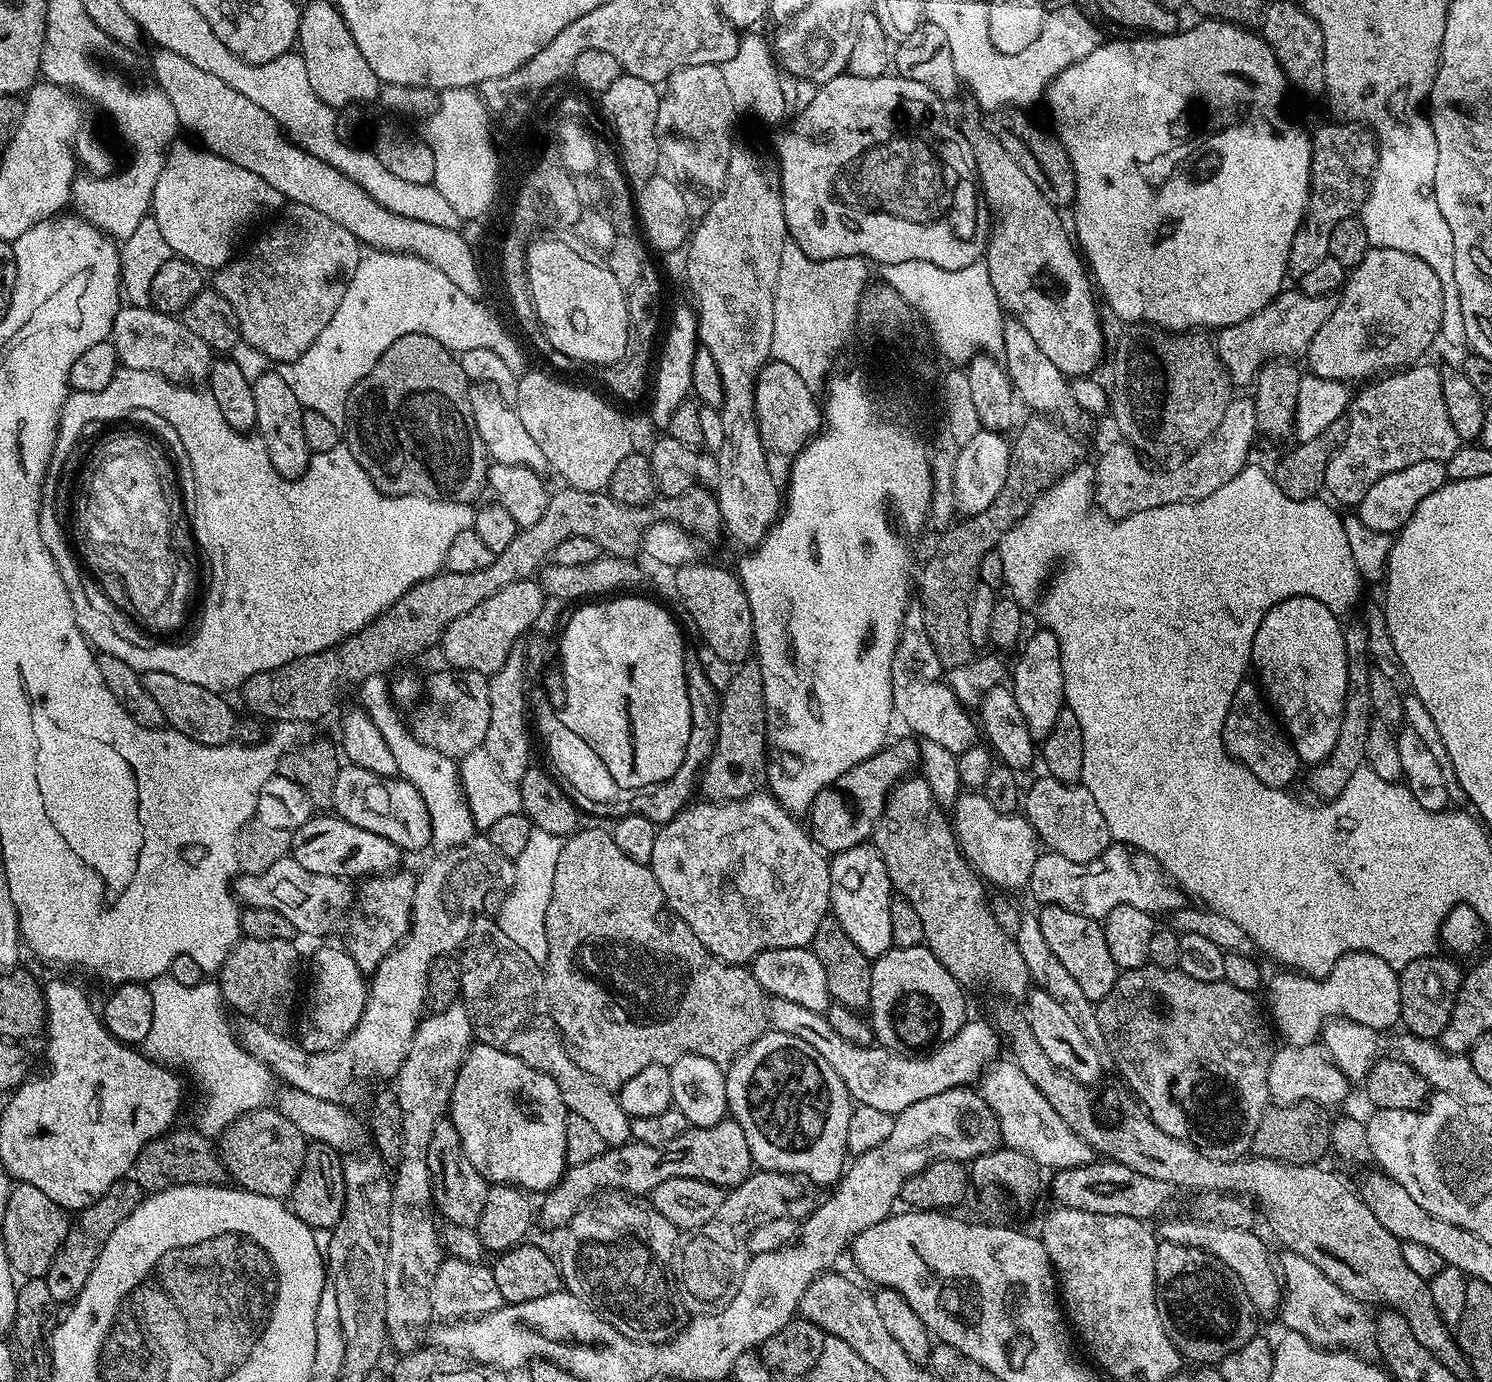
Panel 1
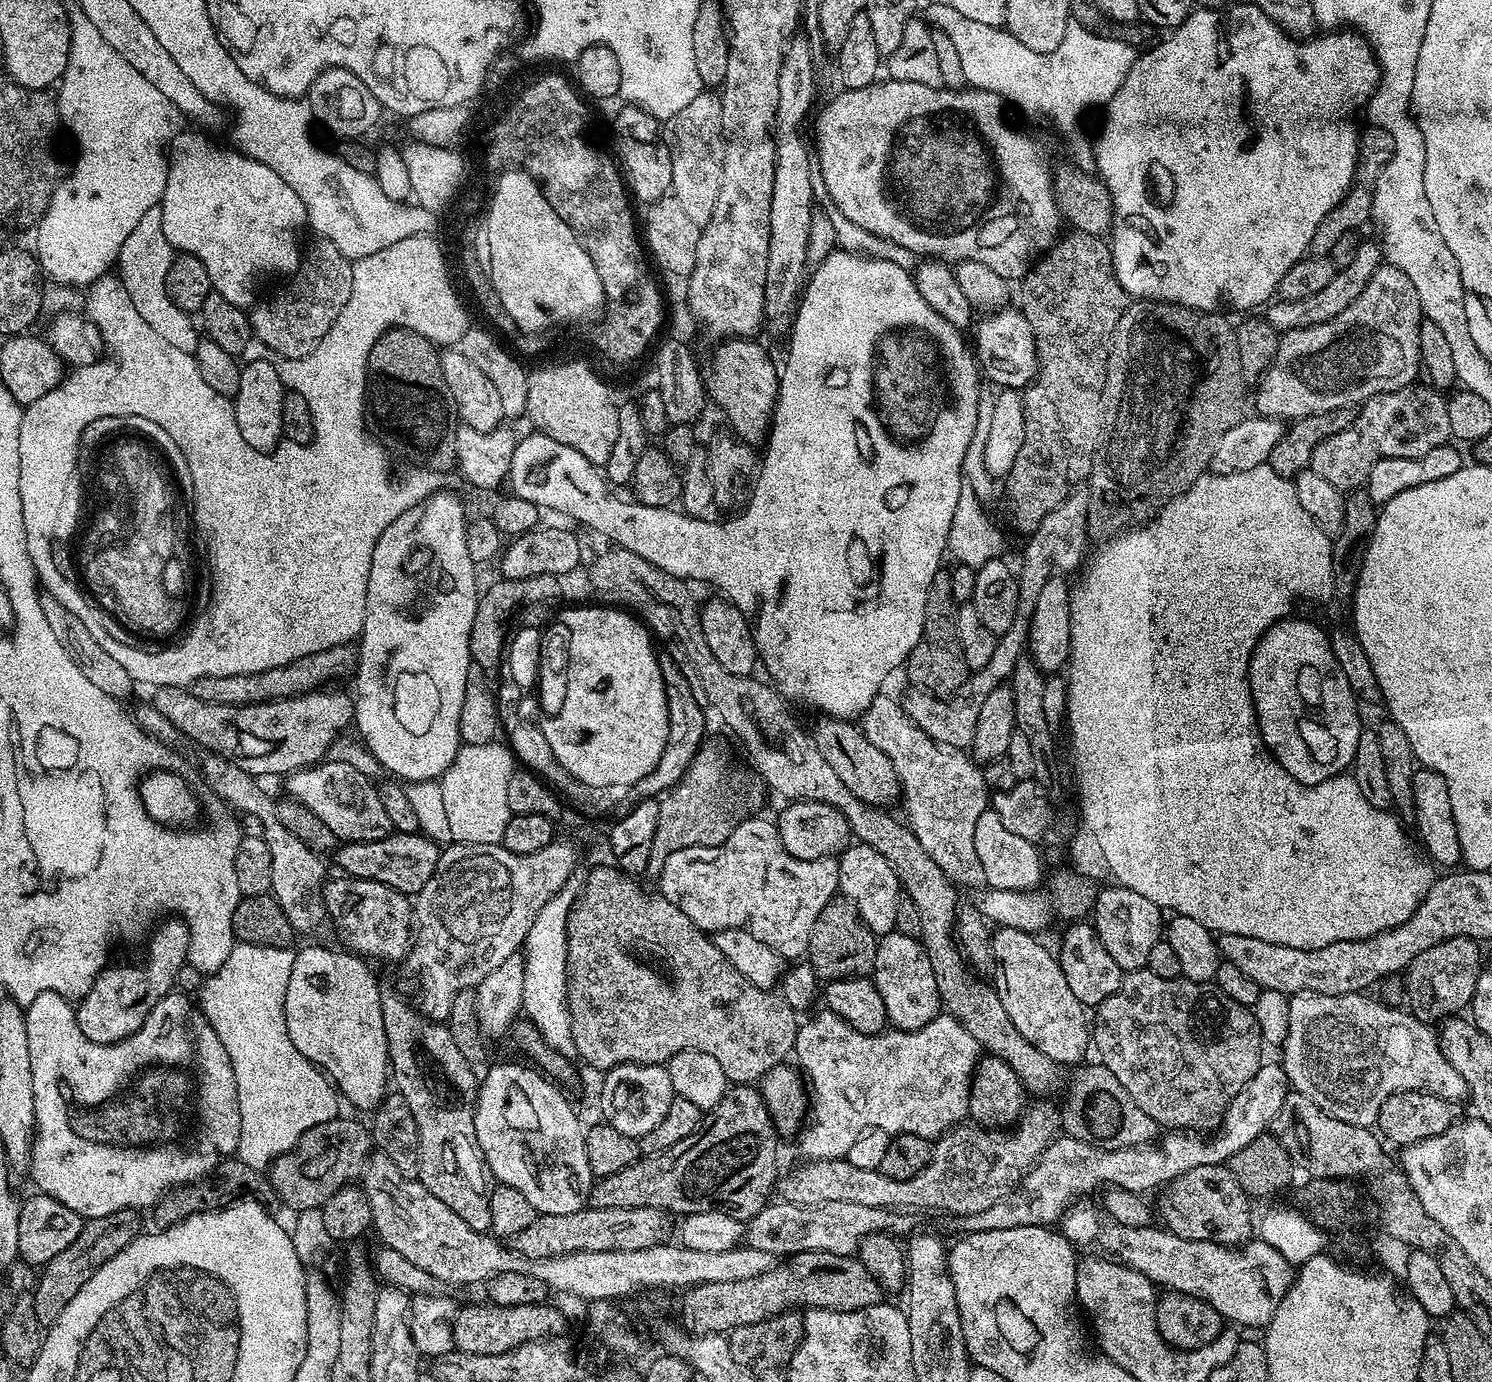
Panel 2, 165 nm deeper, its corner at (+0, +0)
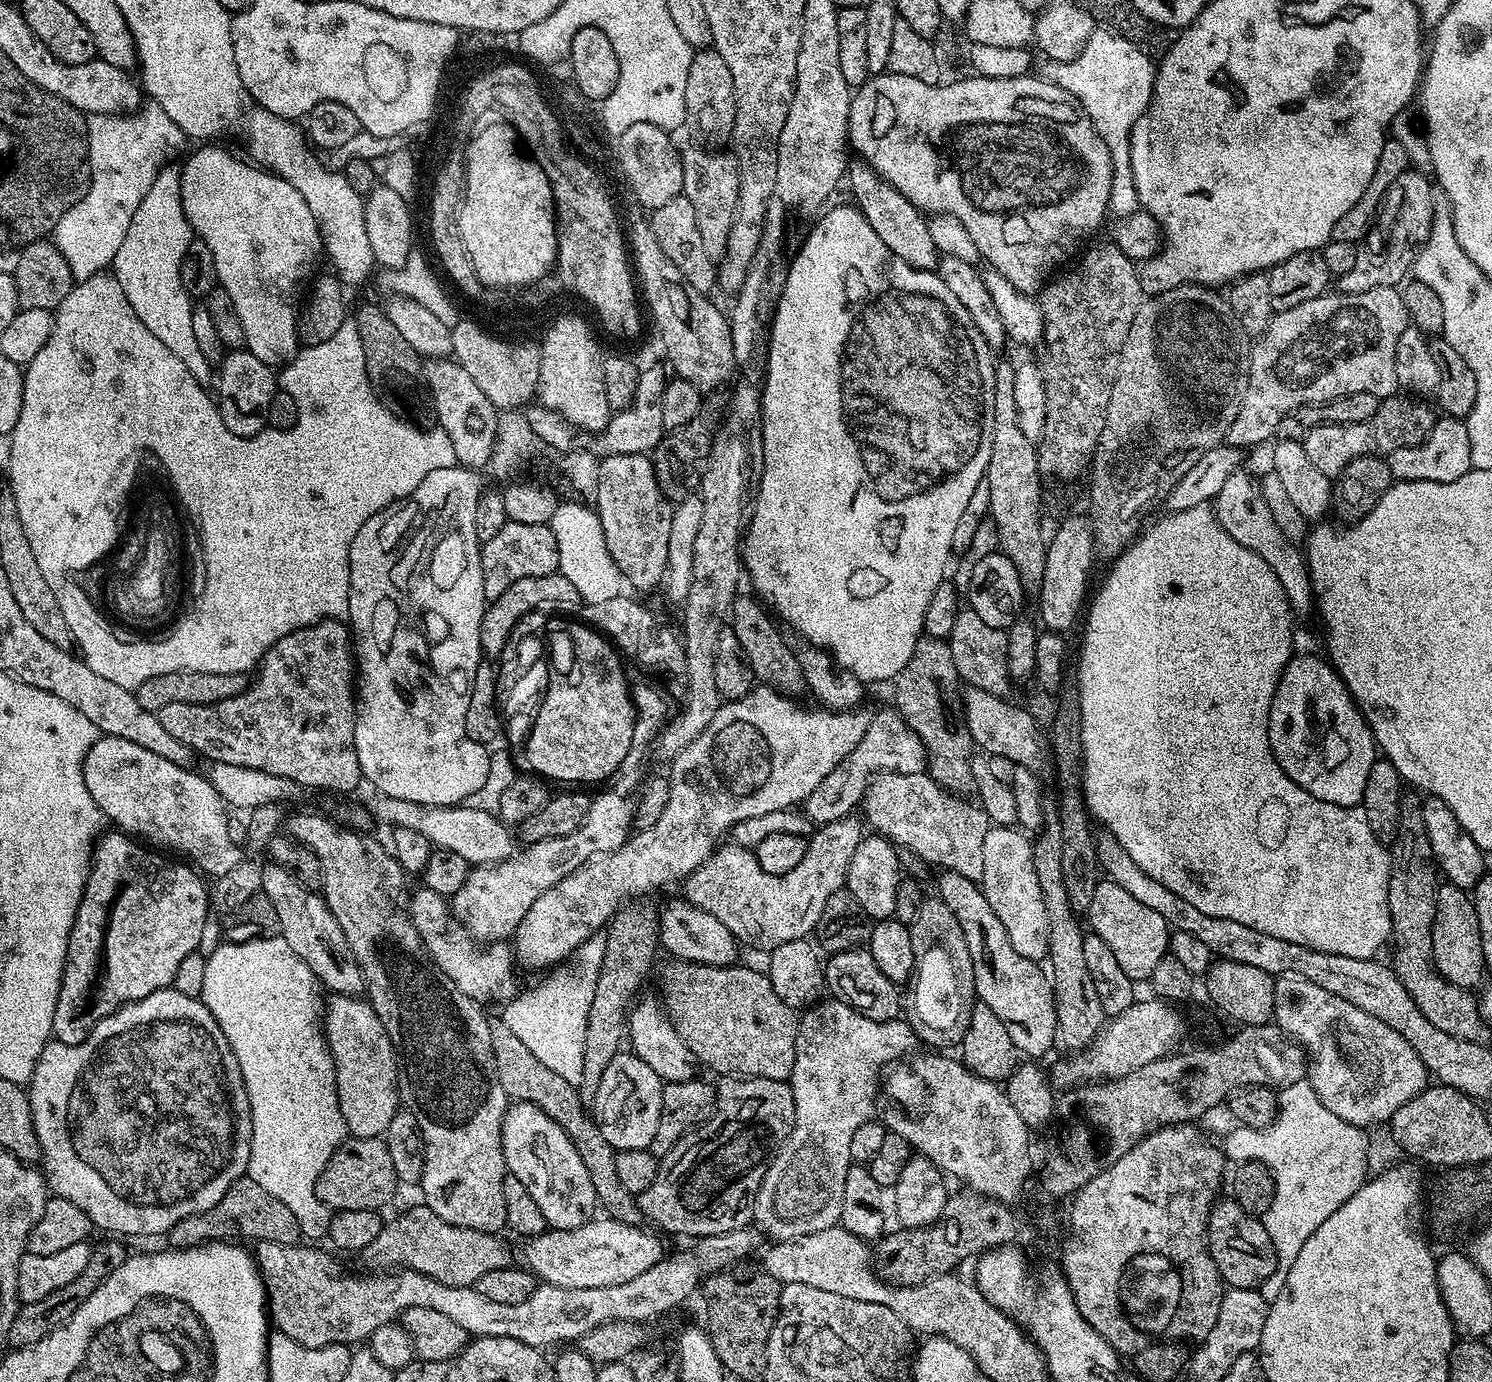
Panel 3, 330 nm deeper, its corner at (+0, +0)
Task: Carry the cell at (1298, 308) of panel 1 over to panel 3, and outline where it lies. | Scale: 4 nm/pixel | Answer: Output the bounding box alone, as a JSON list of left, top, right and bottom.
[1338,170,1434,296]

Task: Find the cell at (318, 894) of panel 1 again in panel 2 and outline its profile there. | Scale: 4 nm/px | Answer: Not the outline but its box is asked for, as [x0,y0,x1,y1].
[321,874,414,961]

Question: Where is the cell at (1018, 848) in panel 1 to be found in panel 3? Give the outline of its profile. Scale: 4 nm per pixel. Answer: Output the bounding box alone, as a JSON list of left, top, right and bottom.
[978,826,1048,962]

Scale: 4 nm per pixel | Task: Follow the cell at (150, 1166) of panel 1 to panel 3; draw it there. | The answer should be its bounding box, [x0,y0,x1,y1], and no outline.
[166,1174,301,1248]

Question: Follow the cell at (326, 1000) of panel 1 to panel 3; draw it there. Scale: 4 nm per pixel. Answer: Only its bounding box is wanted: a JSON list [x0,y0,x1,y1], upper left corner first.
[322,995,401,1137]

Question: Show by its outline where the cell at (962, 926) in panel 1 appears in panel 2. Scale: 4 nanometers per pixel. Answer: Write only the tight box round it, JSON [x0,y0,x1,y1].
[810,718,901,806]

